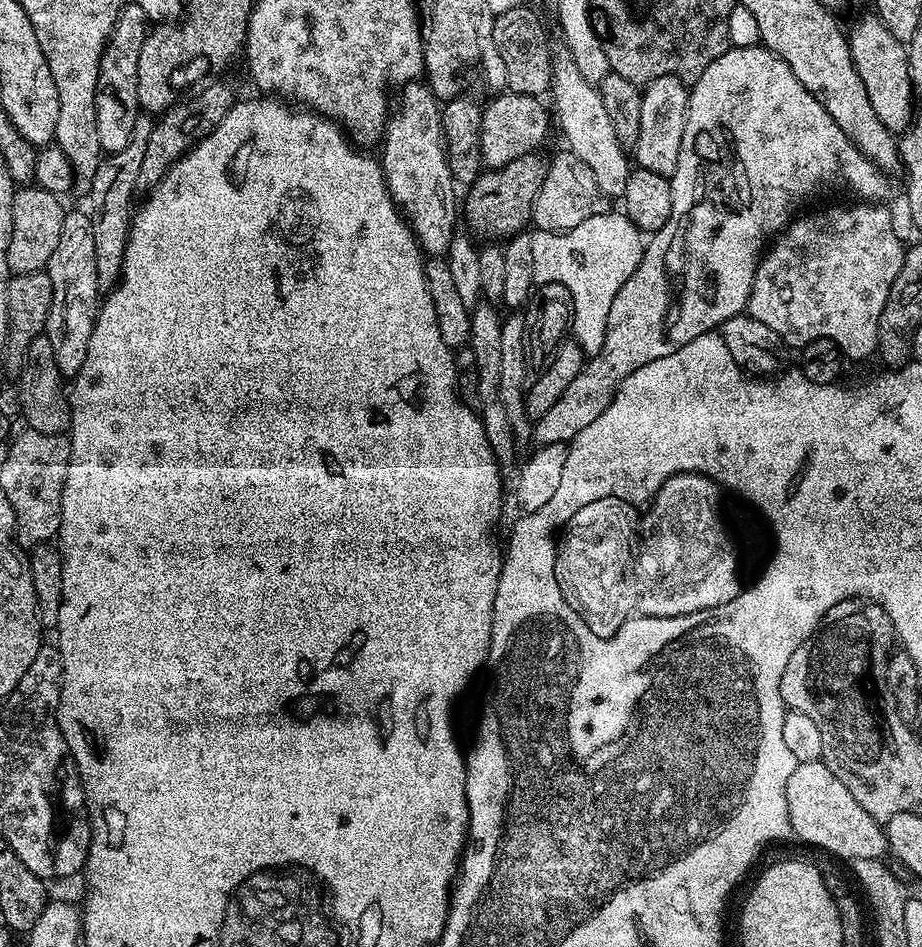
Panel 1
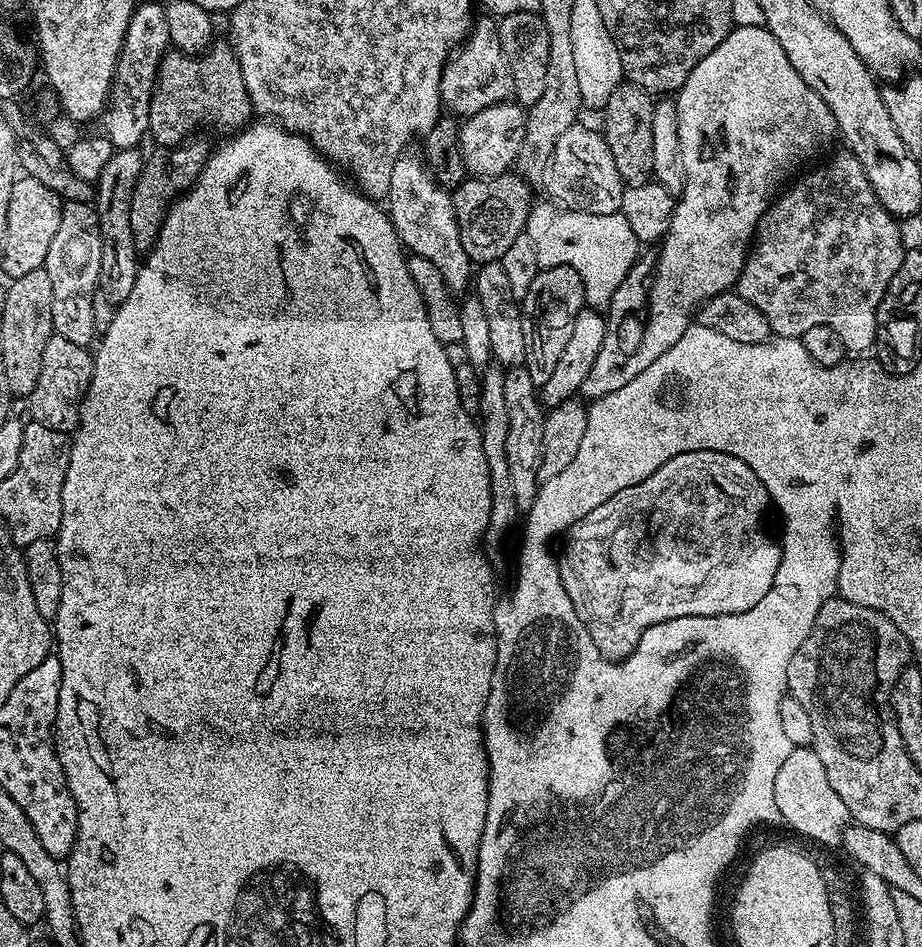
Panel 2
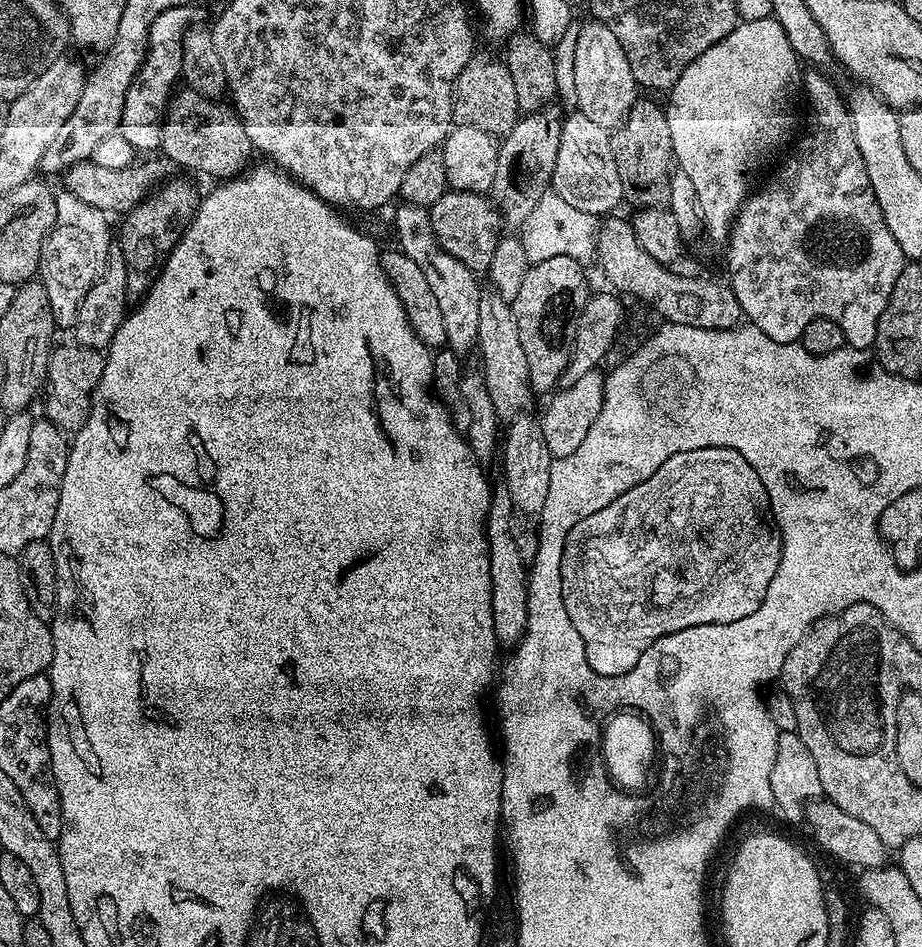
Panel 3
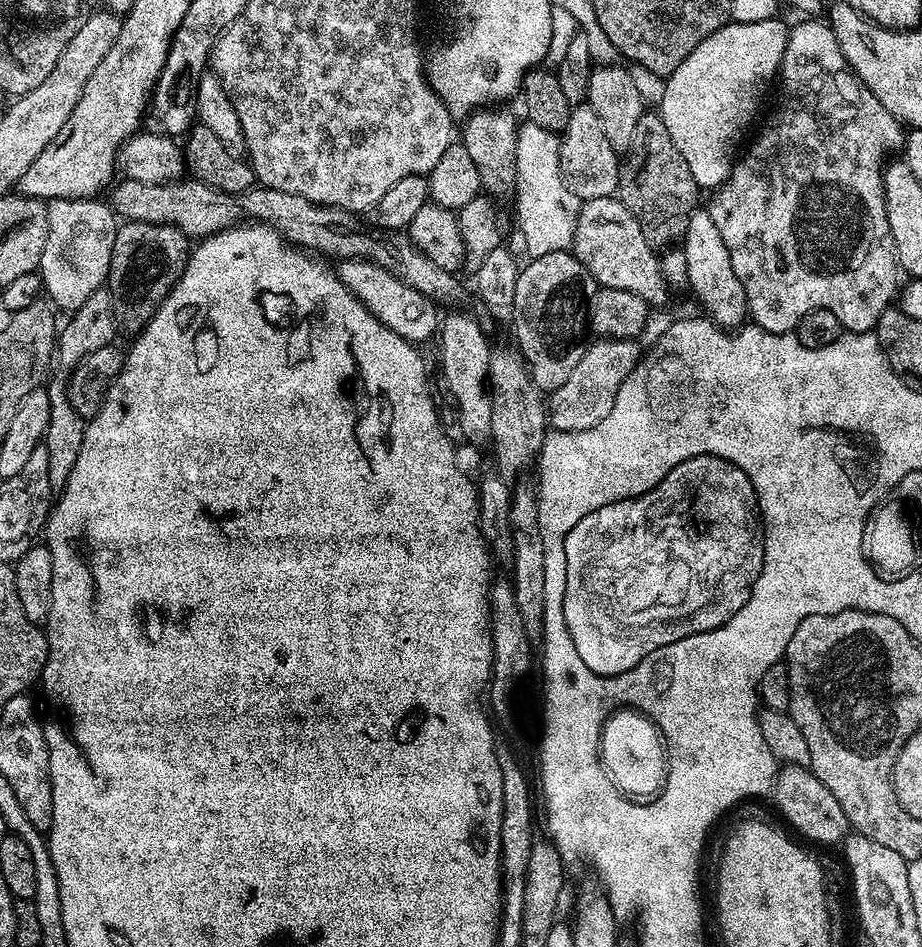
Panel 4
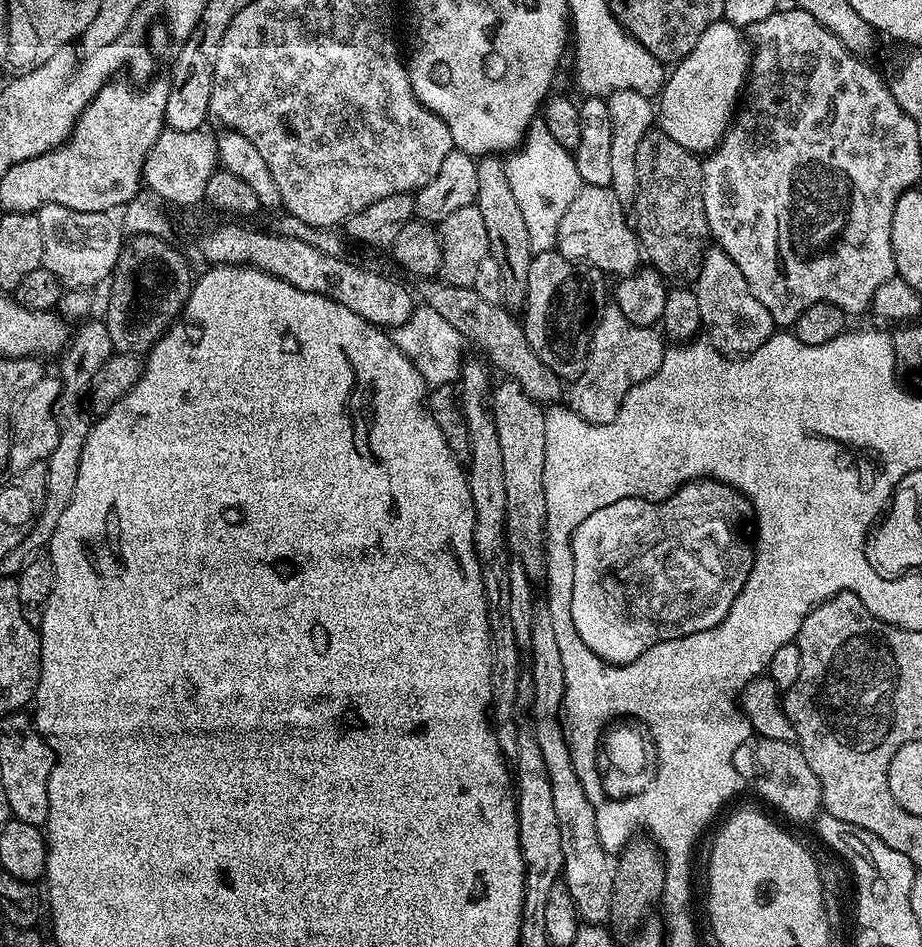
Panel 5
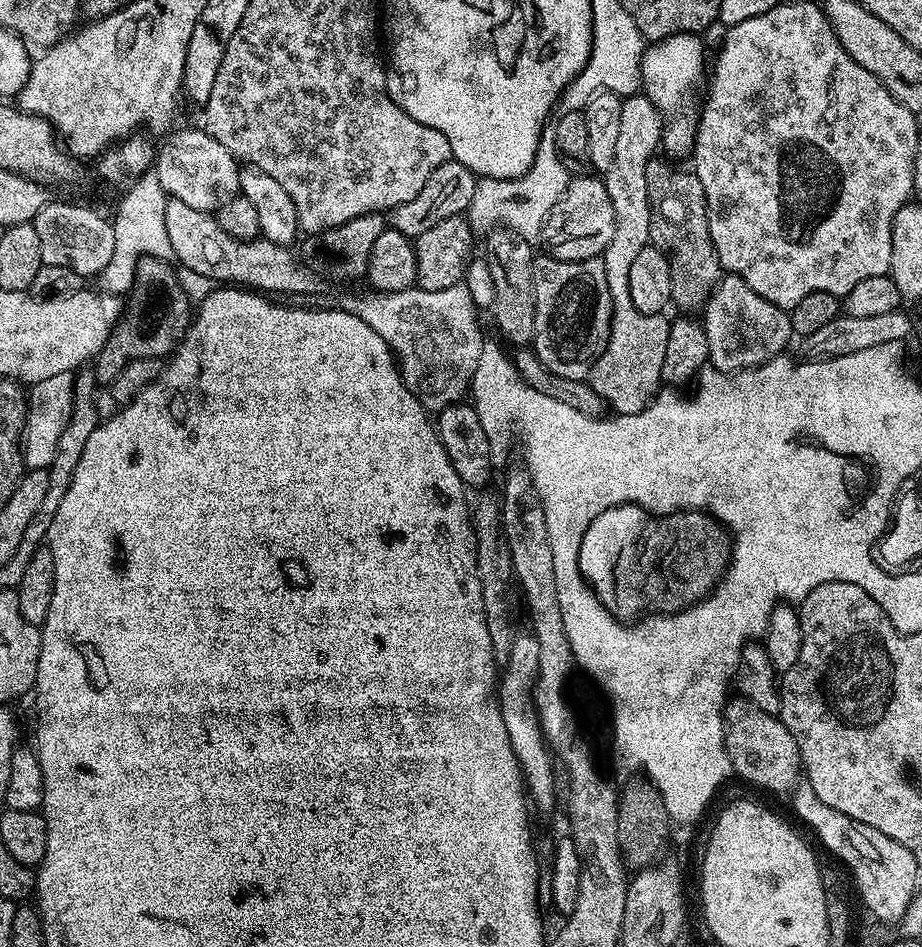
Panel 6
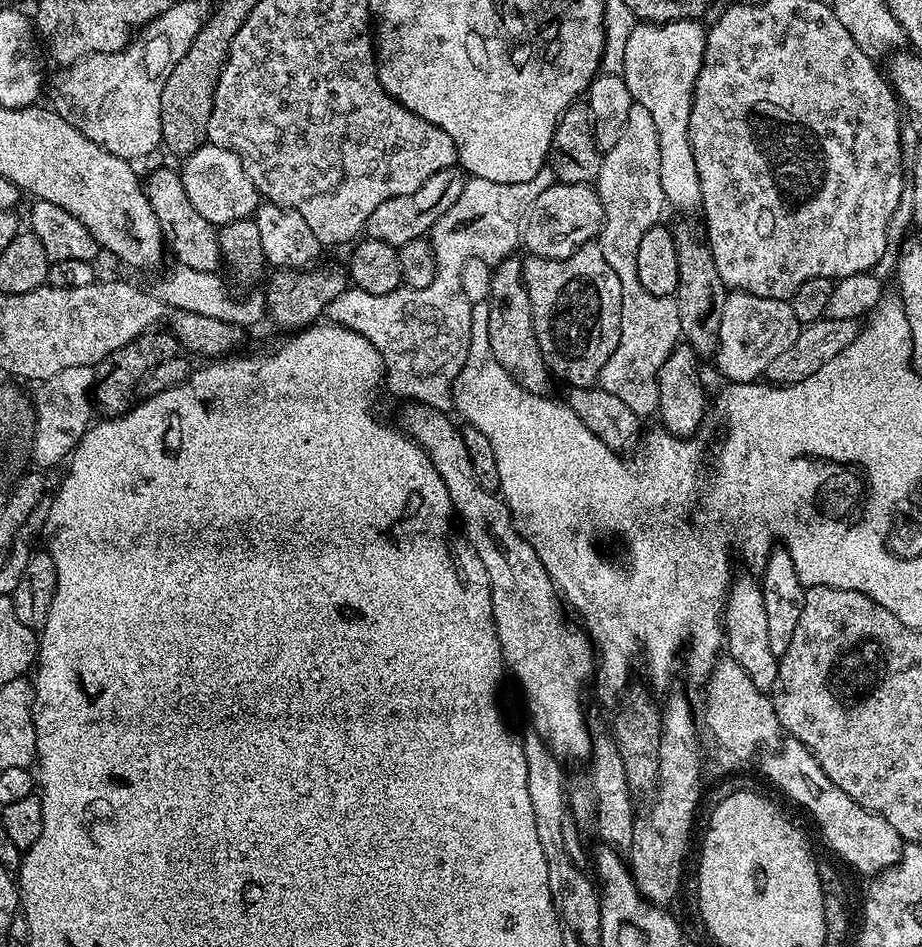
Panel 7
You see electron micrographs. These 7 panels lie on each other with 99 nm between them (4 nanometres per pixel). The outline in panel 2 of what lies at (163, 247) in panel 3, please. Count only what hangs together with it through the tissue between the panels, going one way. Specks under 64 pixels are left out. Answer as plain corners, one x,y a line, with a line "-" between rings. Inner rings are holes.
189,138
174,148
157,147
152,157
145,159
134,186
133,200
130,202
130,227
134,236
137,253
147,253
160,236
164,216
181,194
189,191
202,174
208,161
210,148
197,138

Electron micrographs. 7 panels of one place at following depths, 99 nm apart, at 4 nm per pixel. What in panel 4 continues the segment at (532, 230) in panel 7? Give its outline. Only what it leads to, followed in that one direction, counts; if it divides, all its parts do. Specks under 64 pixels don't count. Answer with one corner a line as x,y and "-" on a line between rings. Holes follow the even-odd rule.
616,196
581,203
570,251
590,270
599,287
630,290
630,294
638,294
649,306
667,302
670,289
660,269
657,249
646,240
637,219

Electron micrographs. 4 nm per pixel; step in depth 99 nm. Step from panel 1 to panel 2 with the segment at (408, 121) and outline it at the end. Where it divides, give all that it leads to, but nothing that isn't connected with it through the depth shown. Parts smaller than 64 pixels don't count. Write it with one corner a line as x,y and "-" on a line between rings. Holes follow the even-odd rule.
405,154
398,162
394,162
394,170
390,173
390,190
386,197
386,211
400,243
411,255
426,258
433,266
438,266
442,278
446,278
446,286
453,294
460,294
464,287
471,285
474,280
474,265
462,246
462,238
458,234
458,222
452,205
452,192
439,184
432,169
419,155

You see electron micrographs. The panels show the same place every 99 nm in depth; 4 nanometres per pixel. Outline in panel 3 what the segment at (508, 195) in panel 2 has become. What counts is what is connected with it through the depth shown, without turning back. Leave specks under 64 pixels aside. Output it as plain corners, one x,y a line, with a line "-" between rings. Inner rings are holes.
446,191
428,209
440,245
477,274
487,273
502,235
502,213
487,195
-
501,228
501,229
500,229

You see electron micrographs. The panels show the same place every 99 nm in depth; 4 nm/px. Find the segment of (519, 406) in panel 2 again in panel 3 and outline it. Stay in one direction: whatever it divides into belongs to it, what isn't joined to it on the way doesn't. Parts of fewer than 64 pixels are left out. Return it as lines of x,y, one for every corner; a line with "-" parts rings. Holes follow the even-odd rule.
527,411
515,413
507,421
506,431
502,436
502,484
510,494
510,534
514,534
514,543
518,545
525,562
532,561
538,550
542,510
546,507
546,494
550,490
550,466
554,459
544,445
539,419
535,415
530,415

